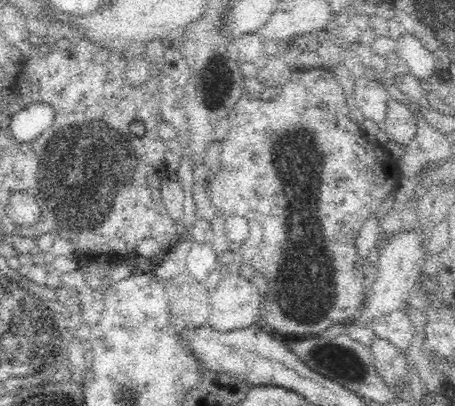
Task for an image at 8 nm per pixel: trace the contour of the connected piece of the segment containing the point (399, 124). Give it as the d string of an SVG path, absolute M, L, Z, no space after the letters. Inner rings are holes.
M390 97L387 102L387 113L381 127L386 132L388 141L408 144L416 136L418 123L416 123L416 118L410 108Z

